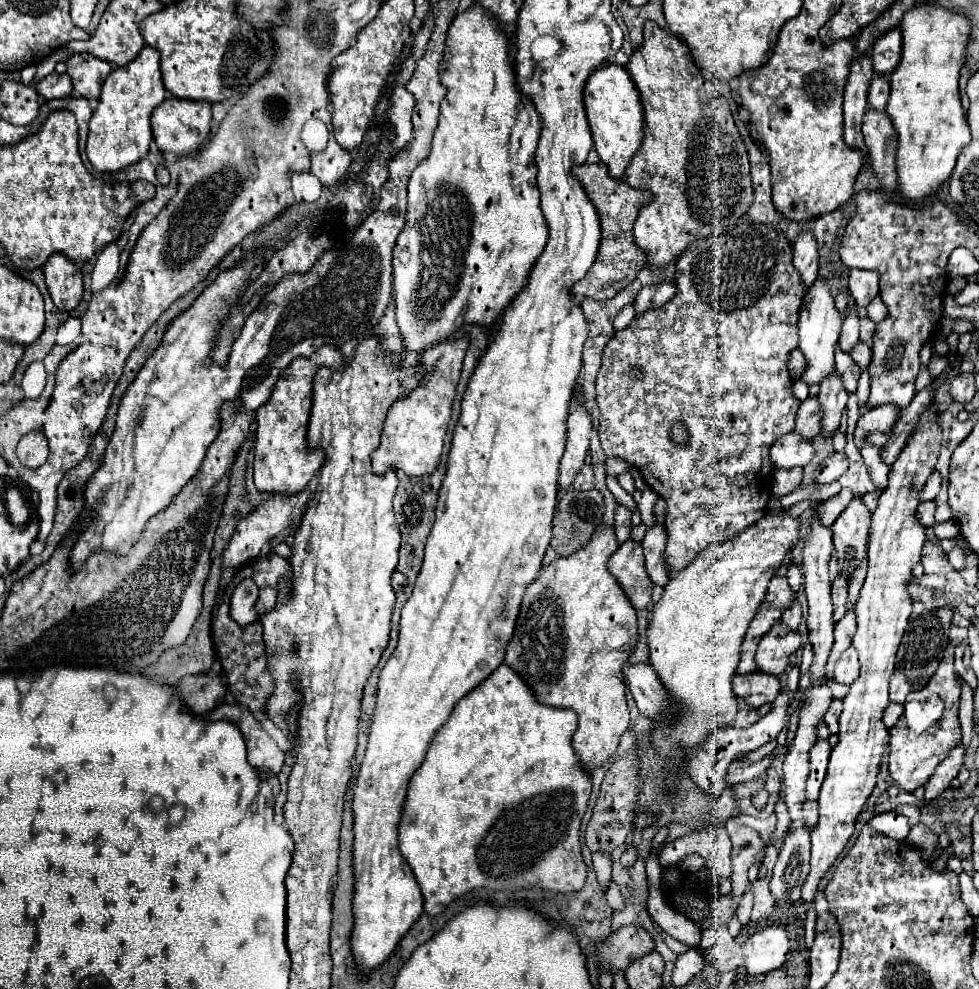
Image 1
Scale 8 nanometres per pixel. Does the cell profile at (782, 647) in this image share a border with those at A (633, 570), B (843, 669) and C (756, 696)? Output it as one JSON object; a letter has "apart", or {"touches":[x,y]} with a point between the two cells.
{"A":"apart","B":"apart","C":{"touches":[767,673]}}

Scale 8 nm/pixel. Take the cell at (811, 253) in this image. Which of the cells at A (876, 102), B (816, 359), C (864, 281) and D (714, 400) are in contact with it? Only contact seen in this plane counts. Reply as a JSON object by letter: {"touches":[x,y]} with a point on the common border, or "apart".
{"A":"apart","B":{"touches":[814,282]},"C":"apart","D":{"touches":[796,269]}}

